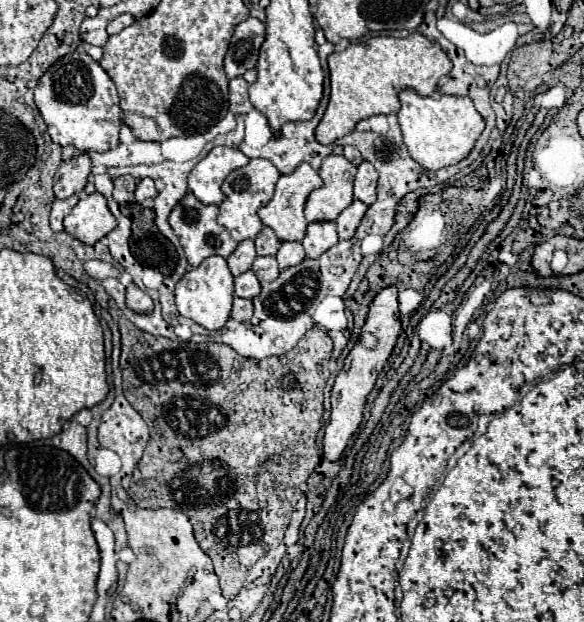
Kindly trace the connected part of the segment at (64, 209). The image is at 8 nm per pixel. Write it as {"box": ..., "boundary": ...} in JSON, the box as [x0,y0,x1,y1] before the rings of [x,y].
{"box":[51,195,79,231],"boundary":[[[71,195],[67,199],[55,199],[51,207],[51,229],[53,231],[63,231],[63,219],[71,213],[77,201],[79,201],[79,195]]]}

